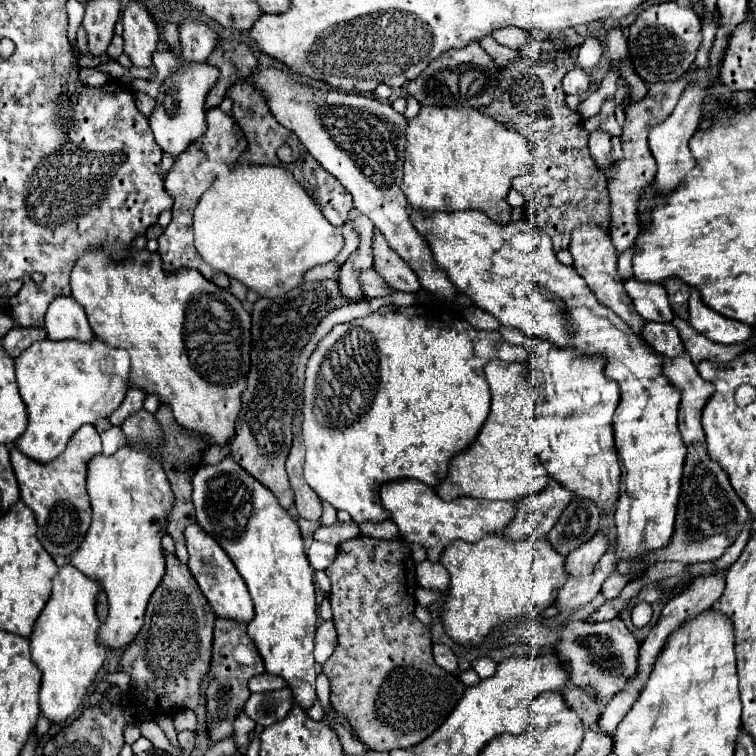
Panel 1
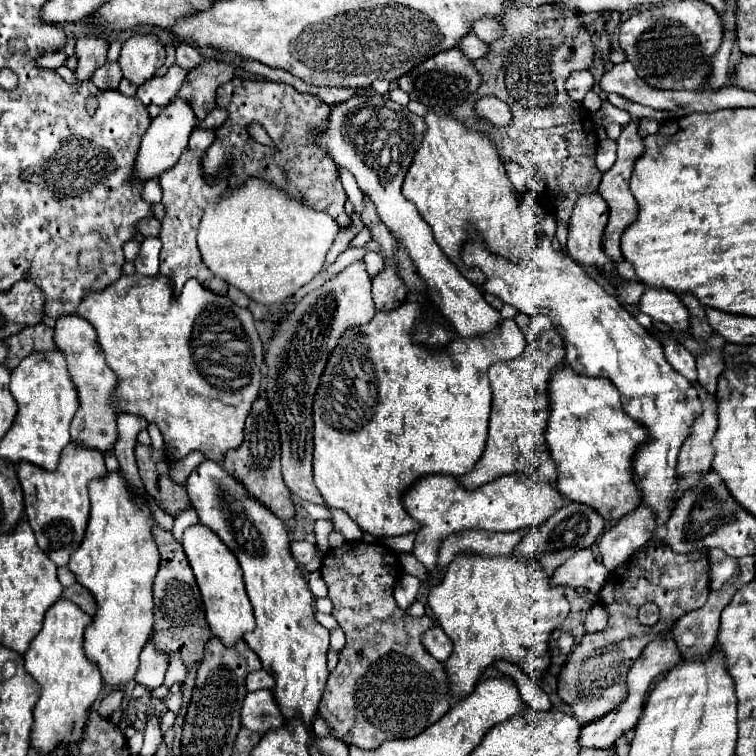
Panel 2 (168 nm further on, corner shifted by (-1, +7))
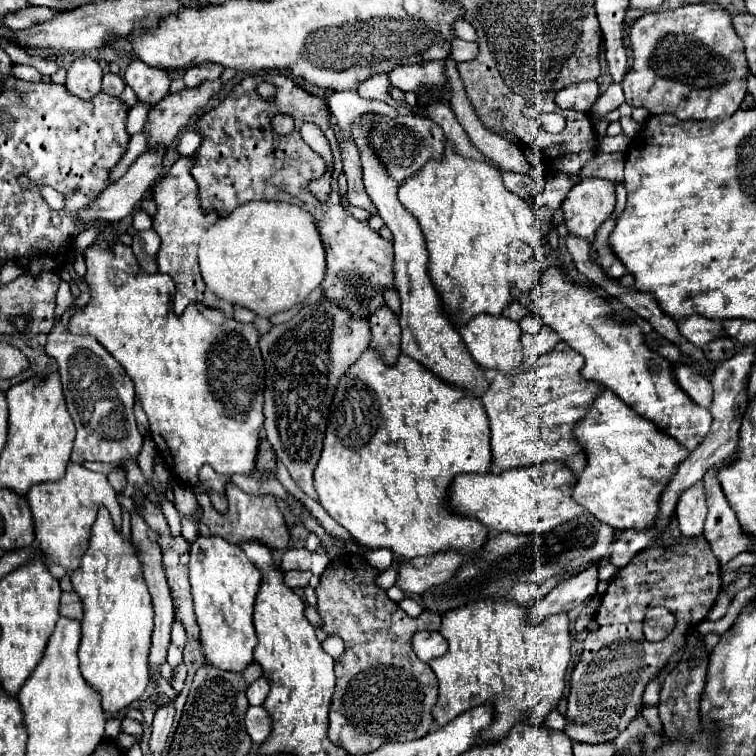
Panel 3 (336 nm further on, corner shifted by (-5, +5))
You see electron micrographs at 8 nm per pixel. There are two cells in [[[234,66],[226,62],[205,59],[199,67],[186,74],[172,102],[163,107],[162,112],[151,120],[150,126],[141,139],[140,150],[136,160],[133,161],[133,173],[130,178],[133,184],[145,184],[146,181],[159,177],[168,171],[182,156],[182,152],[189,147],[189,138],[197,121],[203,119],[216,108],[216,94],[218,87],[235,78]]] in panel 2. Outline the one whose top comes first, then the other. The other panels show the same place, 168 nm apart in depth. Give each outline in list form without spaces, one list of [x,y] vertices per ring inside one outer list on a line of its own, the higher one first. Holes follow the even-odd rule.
[[[205,59],[199,67],[186,74],[175,98],[188,103],[196,120],[201,122],[212,109],[216,108],[218,87],[235,76],[235,68],[232,64]]]
[[[173,98],[163,107],[162,112],[151,120],[150,126],[141,139],[140,150],[136,160],[133,161],[133,173],[130,178],[133,184],[145,184],[146,181],[159,177],[164,171],[168,171],[182,156],[182,152],[189,147],[189,138],[192,130],[197,125],[196,117],[188,103],[180,98]]]

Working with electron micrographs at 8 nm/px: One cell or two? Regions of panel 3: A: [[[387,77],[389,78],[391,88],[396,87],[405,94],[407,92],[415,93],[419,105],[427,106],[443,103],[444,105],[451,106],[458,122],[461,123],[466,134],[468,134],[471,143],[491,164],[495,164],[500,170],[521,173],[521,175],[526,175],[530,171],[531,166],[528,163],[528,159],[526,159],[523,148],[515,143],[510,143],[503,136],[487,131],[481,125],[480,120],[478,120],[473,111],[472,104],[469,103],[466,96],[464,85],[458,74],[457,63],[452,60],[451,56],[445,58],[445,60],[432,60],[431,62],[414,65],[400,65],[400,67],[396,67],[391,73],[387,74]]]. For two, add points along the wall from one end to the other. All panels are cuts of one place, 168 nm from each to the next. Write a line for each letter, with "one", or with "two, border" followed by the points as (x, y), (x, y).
A: two, border (445, 60), (447, 83), (451, 88), (451, 97), (449, 99), (451, 105)

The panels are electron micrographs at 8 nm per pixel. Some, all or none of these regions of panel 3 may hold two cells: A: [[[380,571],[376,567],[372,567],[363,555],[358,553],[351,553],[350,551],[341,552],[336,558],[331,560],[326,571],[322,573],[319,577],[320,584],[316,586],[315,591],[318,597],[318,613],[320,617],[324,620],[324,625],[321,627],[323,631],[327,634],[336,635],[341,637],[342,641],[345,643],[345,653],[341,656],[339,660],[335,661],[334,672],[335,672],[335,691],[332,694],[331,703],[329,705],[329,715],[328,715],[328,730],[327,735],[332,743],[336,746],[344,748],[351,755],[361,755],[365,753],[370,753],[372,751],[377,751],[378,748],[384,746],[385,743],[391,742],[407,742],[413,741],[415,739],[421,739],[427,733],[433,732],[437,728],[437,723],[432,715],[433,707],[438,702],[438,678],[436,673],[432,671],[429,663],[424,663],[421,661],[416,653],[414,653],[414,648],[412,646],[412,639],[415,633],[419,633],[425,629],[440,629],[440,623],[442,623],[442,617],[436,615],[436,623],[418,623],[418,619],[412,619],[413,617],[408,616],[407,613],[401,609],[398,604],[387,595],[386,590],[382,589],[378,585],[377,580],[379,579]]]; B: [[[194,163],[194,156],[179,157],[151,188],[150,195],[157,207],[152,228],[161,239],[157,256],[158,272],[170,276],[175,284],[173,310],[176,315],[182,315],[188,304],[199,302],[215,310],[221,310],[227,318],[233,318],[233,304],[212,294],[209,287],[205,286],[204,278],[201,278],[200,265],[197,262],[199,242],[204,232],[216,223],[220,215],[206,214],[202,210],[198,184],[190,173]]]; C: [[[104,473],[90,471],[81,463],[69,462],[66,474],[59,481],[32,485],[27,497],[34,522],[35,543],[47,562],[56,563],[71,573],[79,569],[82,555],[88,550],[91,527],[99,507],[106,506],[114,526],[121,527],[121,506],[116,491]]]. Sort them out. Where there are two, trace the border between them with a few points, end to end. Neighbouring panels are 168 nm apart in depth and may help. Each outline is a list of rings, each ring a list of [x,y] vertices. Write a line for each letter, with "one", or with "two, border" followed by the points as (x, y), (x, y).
A: one
B: one
C: one

